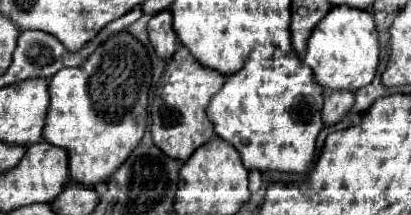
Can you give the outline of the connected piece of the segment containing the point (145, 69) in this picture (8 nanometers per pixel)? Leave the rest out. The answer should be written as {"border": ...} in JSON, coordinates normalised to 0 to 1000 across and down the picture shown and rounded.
{"border":[[[311,149],[268,167],[190,316],[165,316],[127,353],[117,391],[122,493],[102,642],[131,679],[161,688],[170,819],[200,865],[263,847],[297,772],[297,744],[341,670],[360,577],[360,419],[370,298],[350,214]]]}

